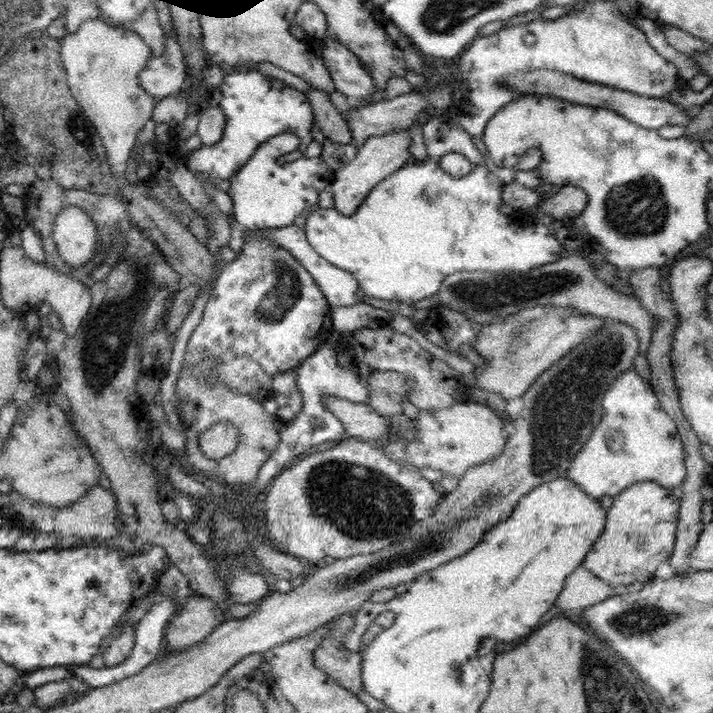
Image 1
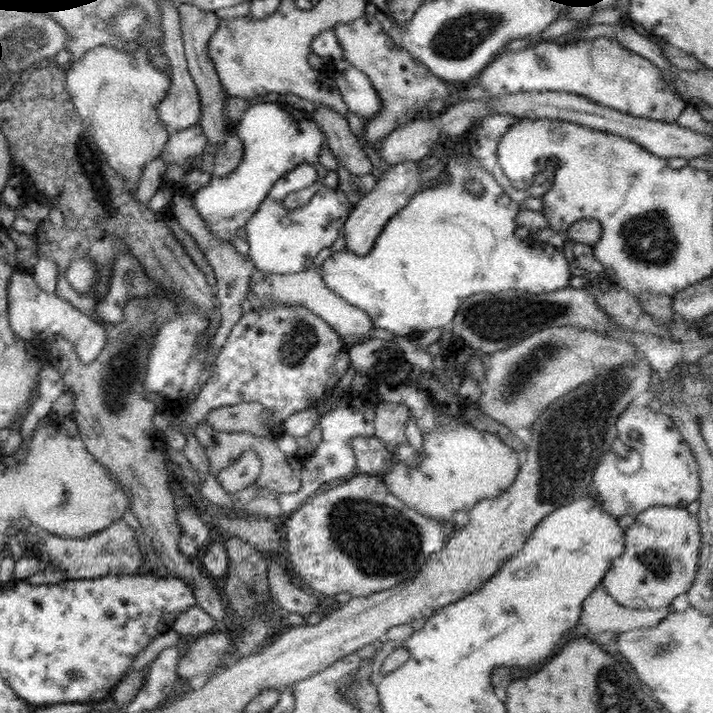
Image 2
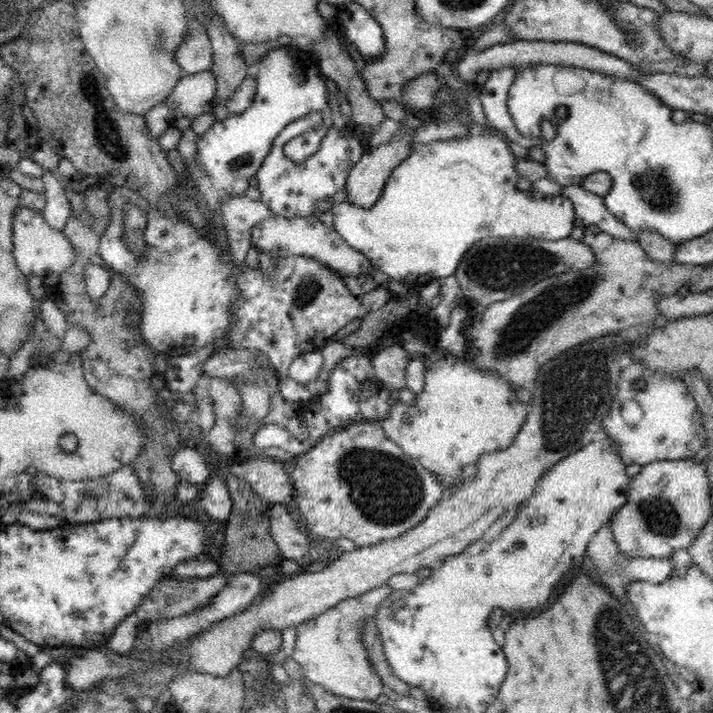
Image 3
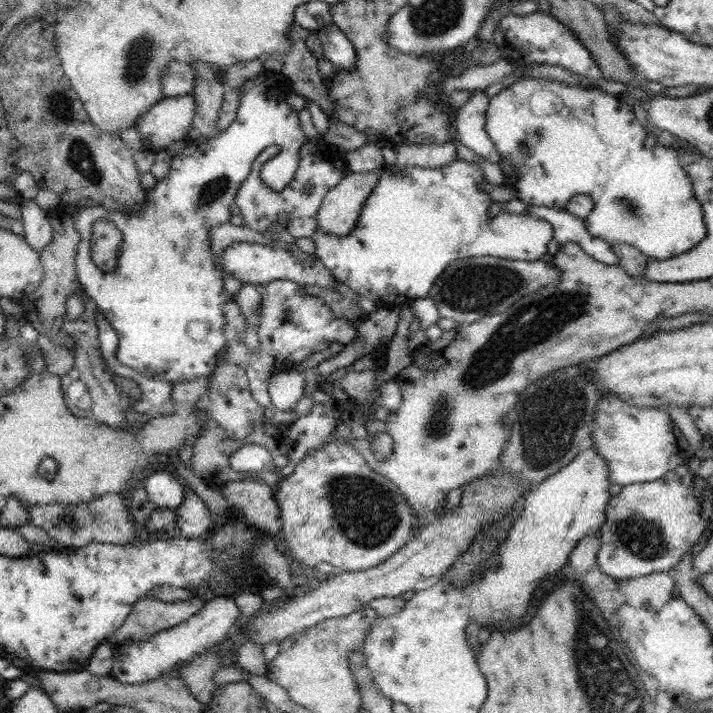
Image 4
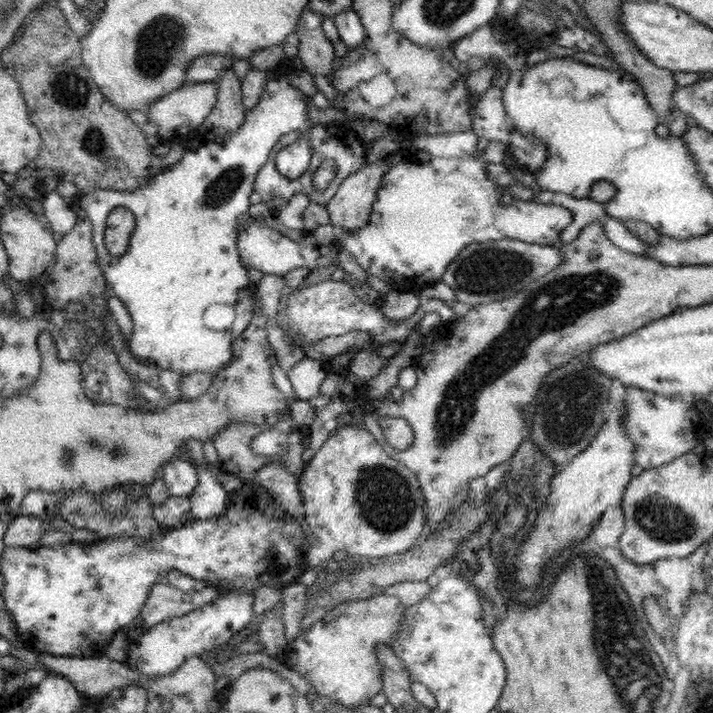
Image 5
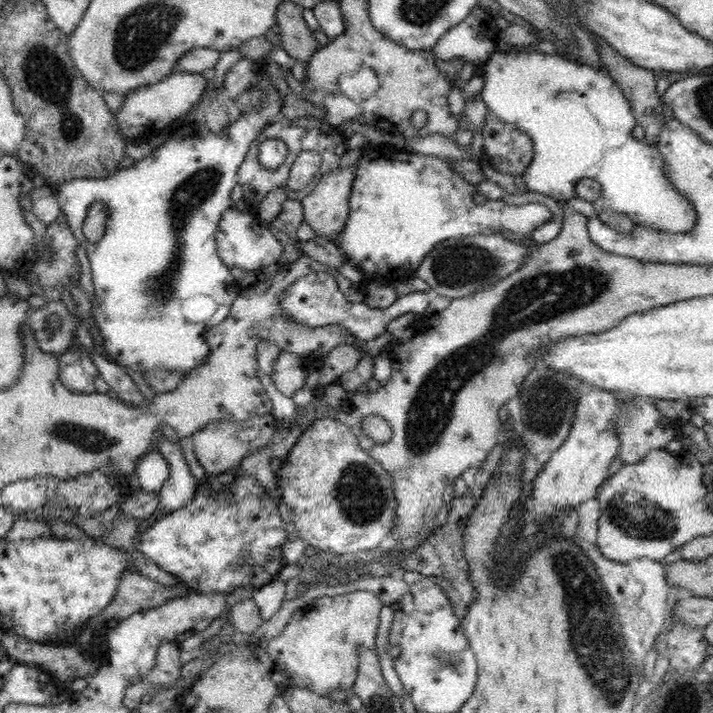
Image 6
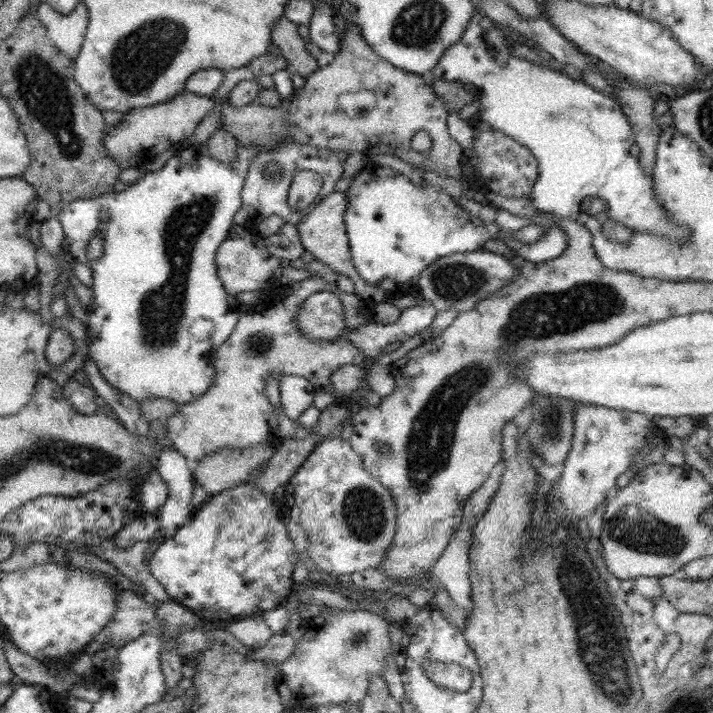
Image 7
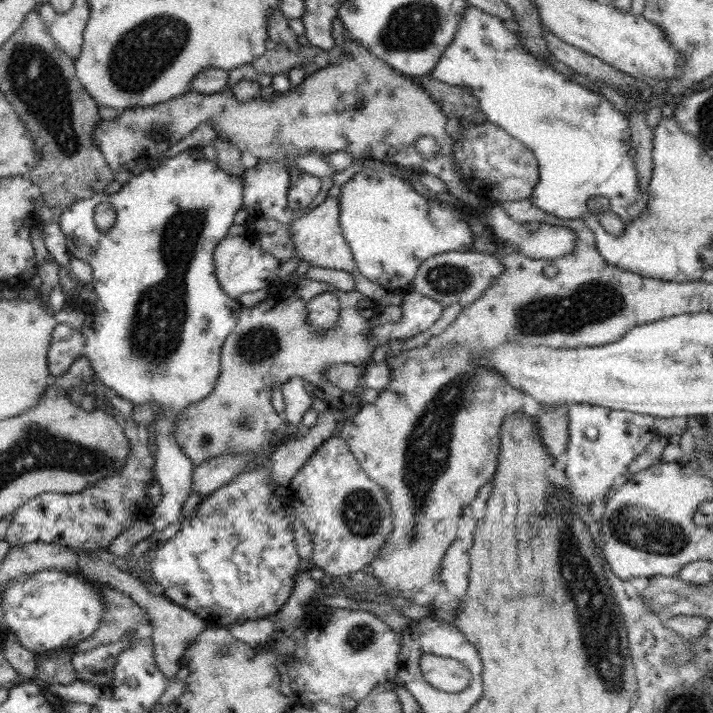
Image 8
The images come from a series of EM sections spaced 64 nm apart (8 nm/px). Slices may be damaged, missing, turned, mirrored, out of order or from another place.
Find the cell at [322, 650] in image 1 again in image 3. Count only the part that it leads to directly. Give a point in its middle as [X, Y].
[373, 645]

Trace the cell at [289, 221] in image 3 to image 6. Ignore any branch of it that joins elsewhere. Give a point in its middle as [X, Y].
[242, 241]

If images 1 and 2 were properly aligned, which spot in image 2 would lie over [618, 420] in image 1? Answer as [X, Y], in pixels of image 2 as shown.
[632, 441]

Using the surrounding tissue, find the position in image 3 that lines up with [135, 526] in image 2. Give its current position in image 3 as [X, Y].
[139, 469]

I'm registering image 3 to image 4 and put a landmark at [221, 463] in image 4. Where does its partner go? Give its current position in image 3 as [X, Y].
[242, 440]

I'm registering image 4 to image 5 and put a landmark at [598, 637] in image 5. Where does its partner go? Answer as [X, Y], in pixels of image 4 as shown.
[578, 652]

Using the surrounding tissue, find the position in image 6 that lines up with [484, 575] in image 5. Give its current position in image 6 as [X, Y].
[458, 571]

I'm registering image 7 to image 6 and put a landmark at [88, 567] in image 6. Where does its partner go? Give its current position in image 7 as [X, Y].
[94, 589]

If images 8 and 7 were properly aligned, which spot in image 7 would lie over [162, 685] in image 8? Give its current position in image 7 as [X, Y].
[162, 685]

